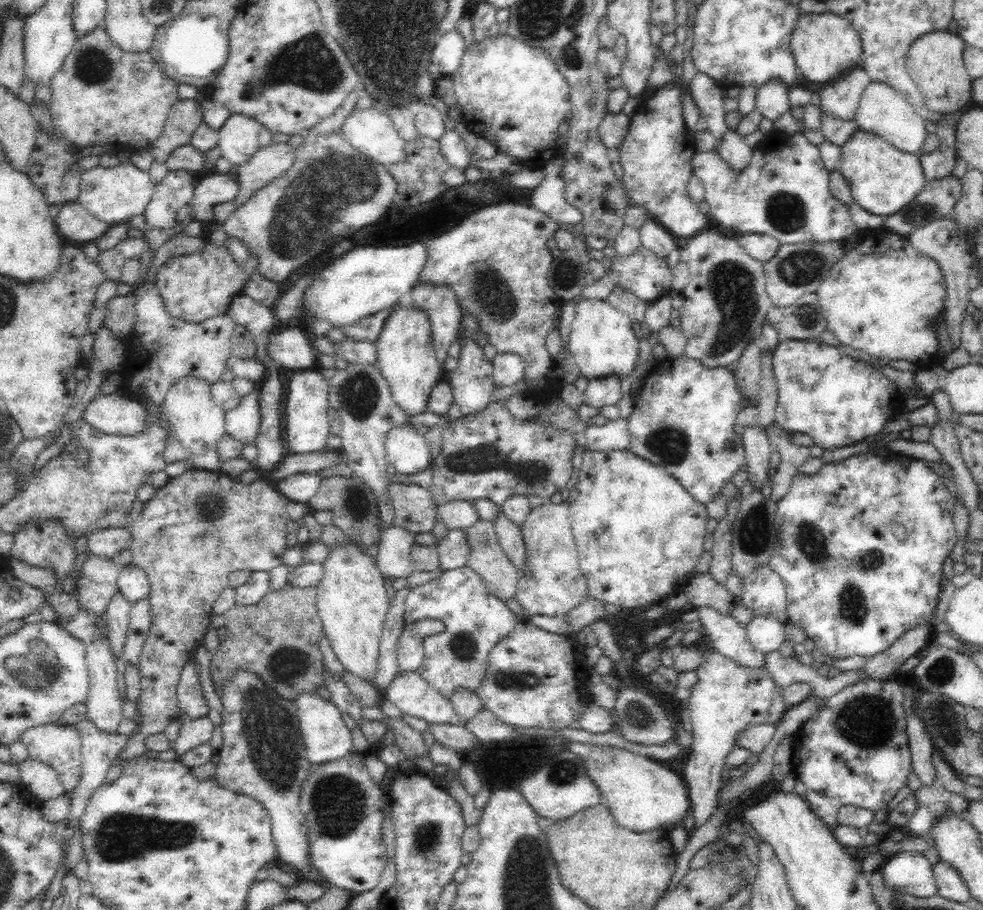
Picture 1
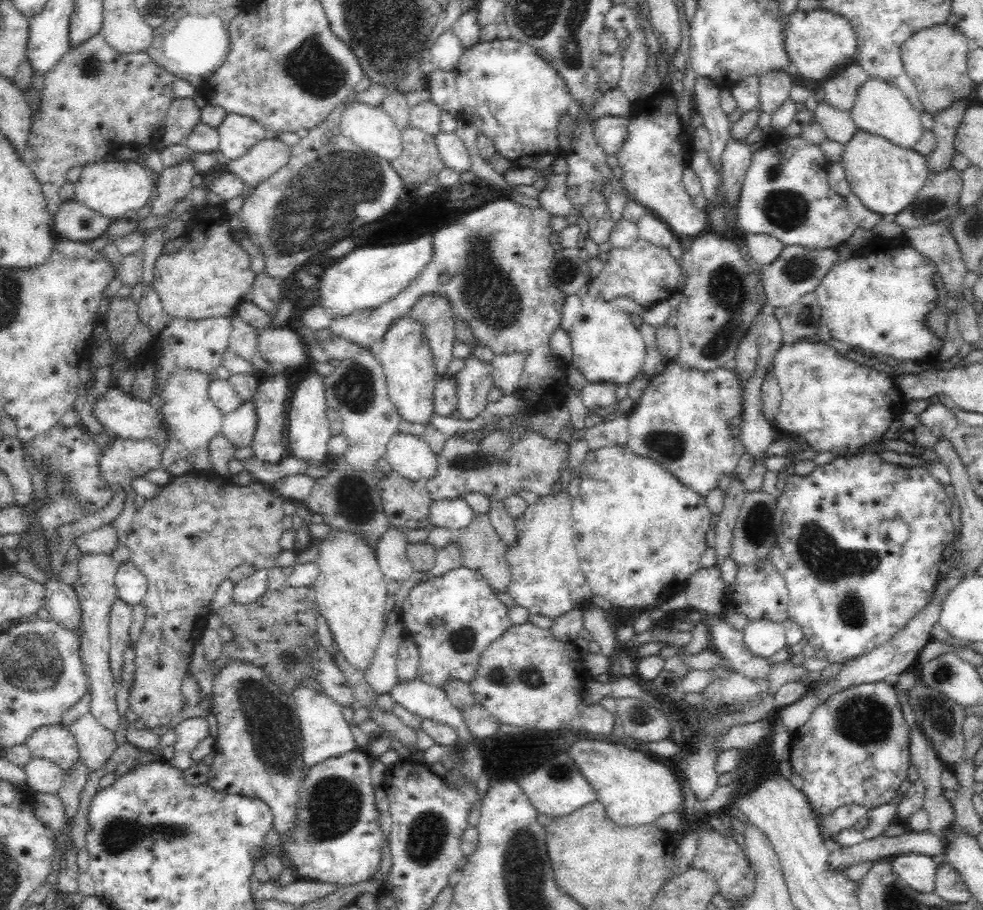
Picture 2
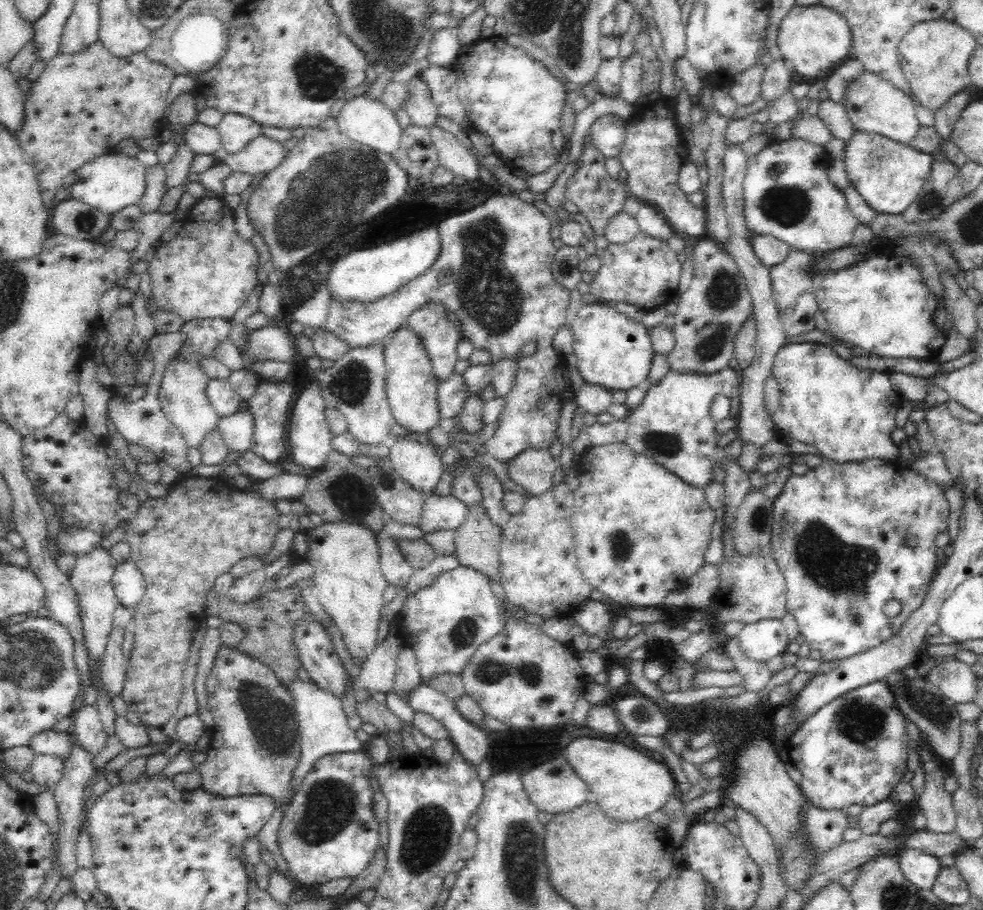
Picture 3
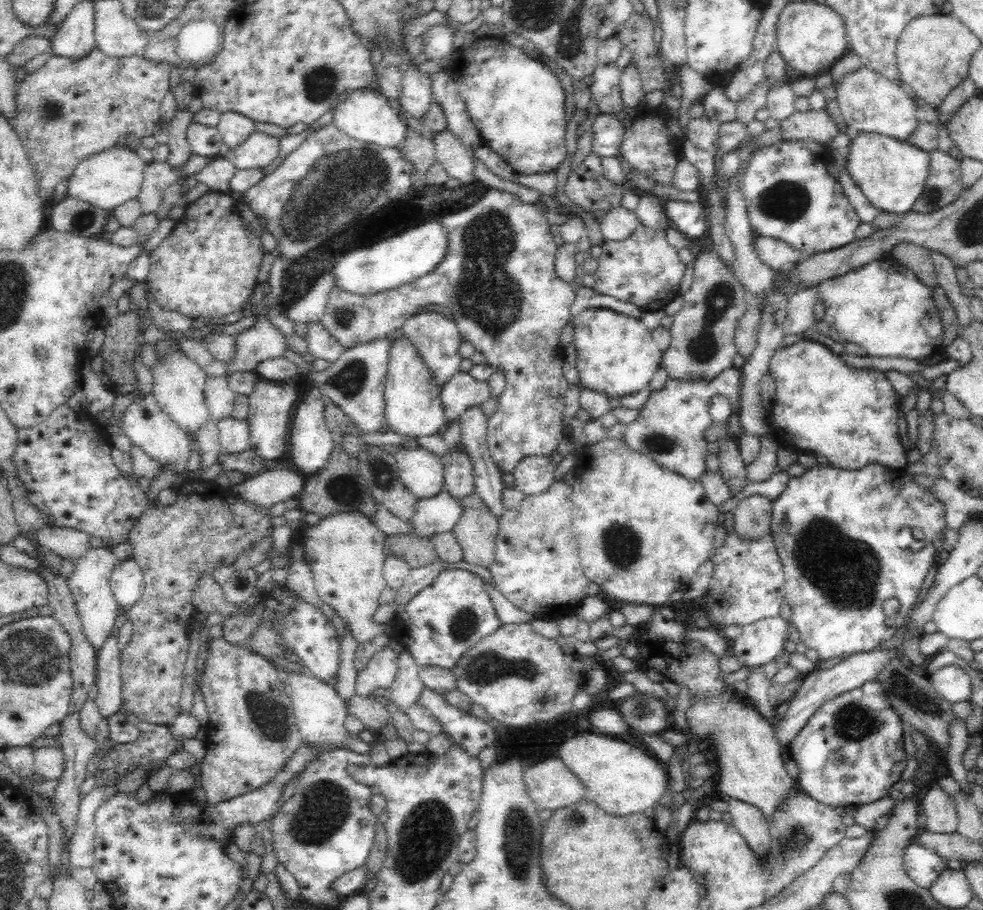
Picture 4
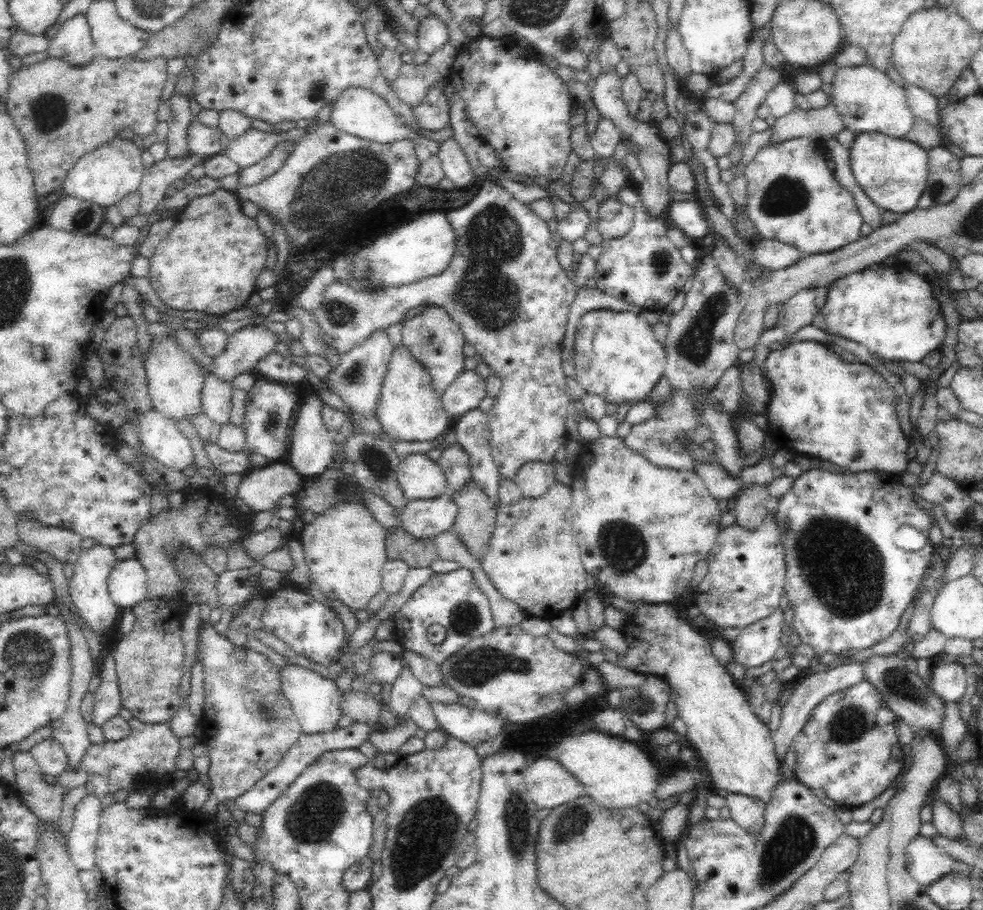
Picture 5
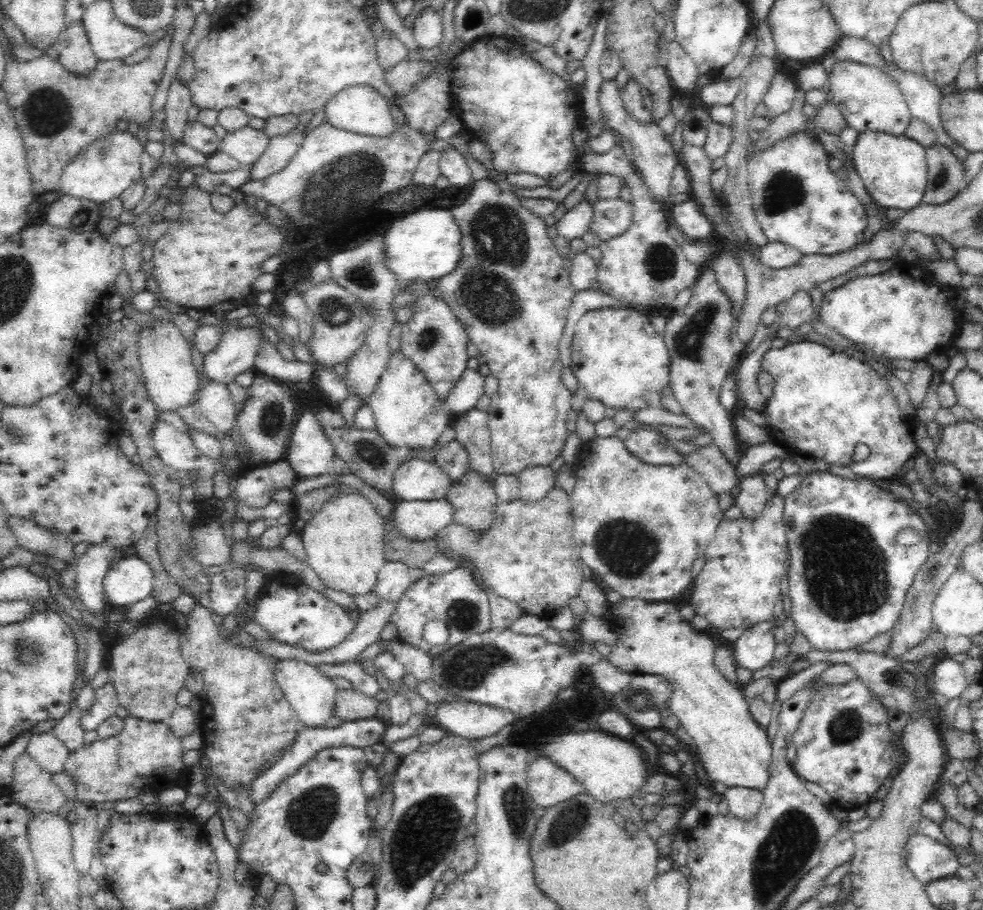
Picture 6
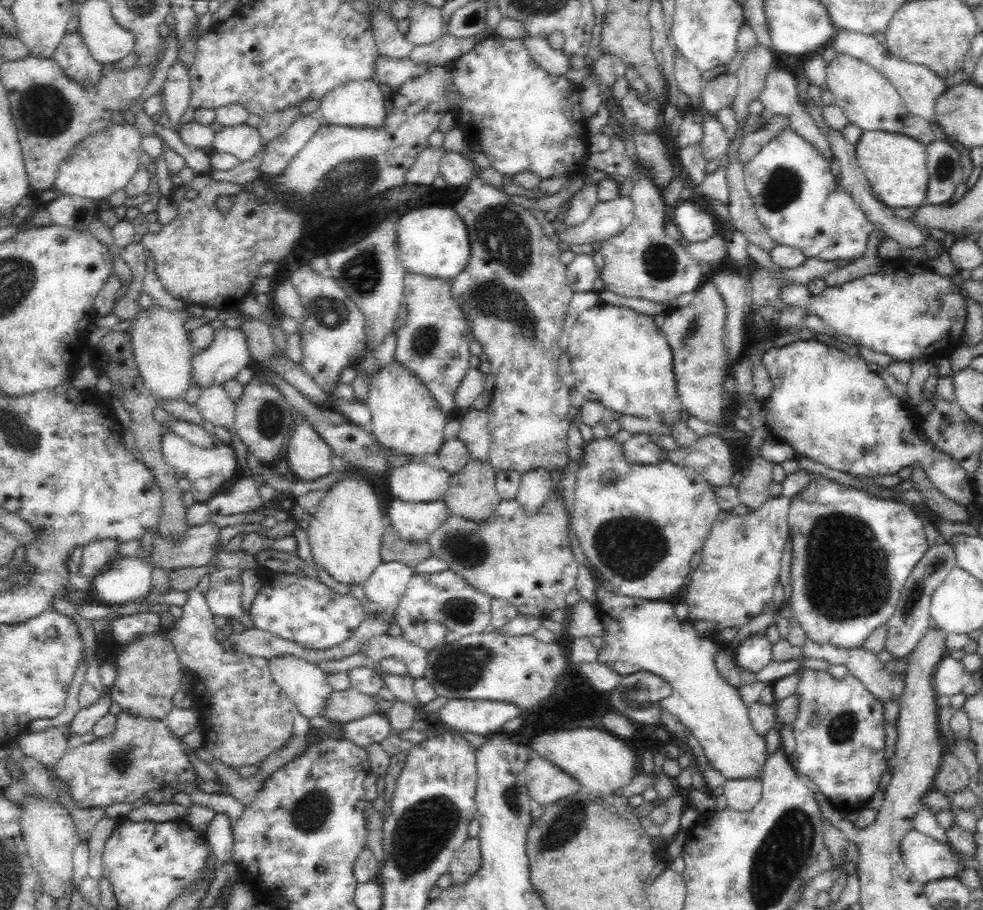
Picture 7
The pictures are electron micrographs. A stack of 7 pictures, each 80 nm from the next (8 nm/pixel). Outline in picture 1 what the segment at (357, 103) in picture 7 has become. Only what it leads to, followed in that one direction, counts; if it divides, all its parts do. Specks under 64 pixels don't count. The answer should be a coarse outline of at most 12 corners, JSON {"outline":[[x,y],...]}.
{"outline":[[378,107],[353,109],[341,135],[379,165],[403,160],[405,142]]}

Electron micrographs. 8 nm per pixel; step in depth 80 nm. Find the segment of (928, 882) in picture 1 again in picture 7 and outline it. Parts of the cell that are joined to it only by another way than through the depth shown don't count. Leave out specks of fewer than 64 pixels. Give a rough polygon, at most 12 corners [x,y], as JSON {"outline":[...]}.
{"outline":[[916,830],[902,858],[924,885],[956,876],[952,849]]}

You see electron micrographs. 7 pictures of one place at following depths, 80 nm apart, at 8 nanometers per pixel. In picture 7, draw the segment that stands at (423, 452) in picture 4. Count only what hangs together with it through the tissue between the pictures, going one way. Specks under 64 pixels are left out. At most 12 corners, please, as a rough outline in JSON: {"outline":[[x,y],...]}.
{"outline":[[408,462],[389,470],[395,499],[432,502],[449,489],[442,468]]}

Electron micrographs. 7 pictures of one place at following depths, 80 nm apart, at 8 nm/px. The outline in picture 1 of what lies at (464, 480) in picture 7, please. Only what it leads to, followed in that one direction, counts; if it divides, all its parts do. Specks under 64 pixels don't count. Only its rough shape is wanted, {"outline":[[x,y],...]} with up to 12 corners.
{"outline":[[495,526],[465,529],[468,568],[504,602],[520,573],[502,551]]}

